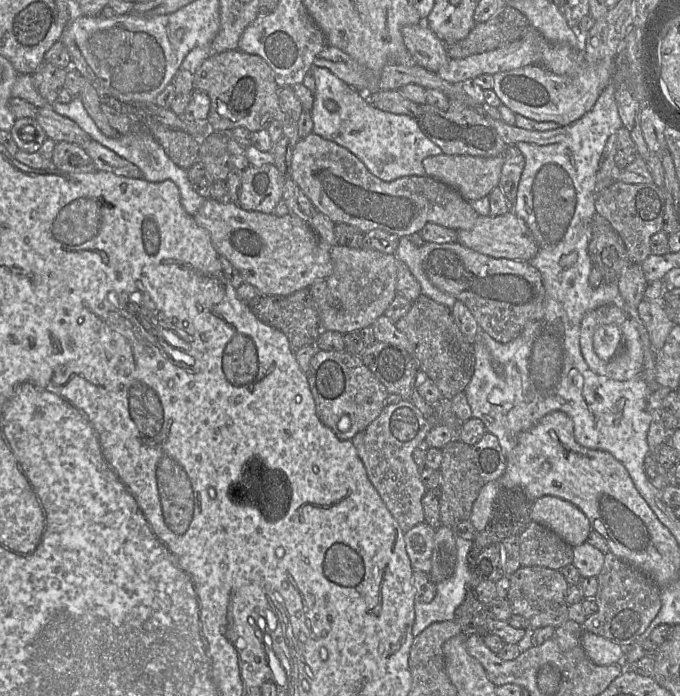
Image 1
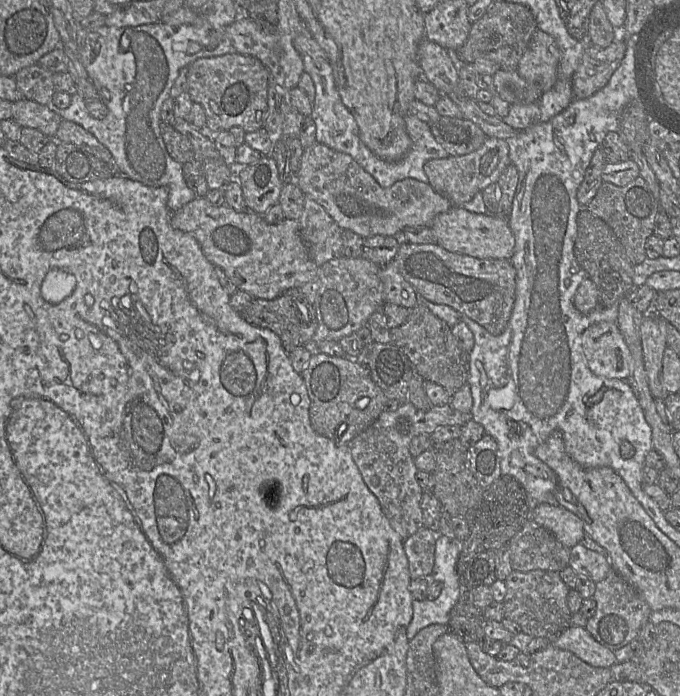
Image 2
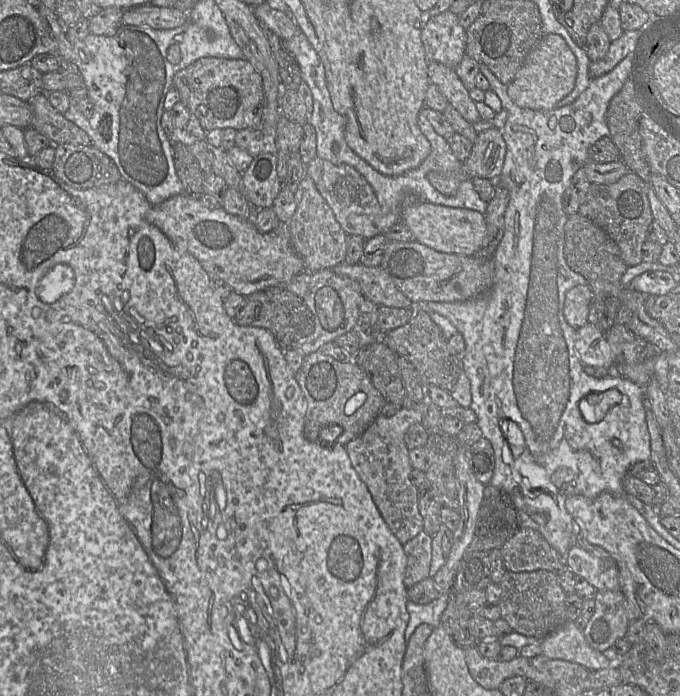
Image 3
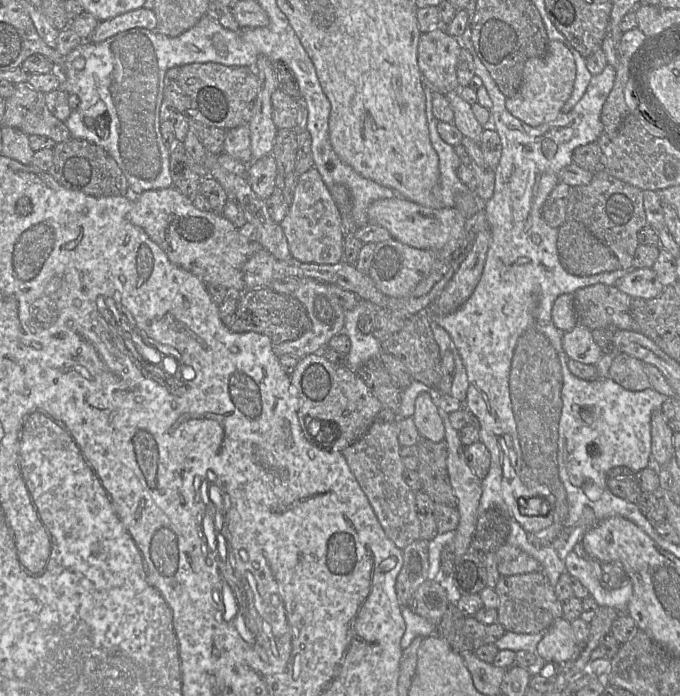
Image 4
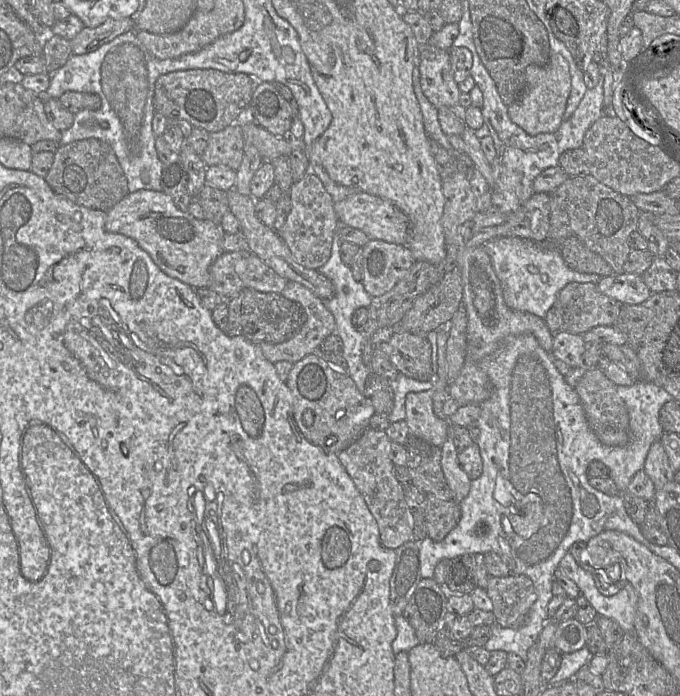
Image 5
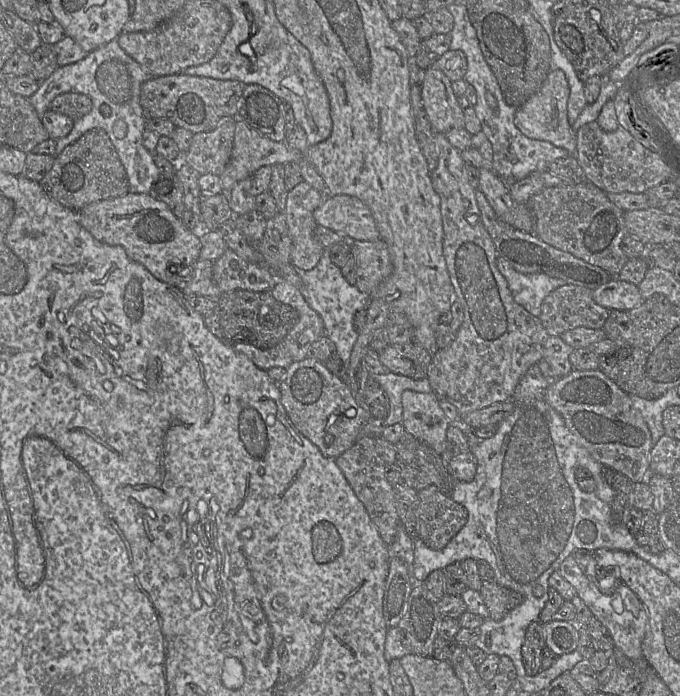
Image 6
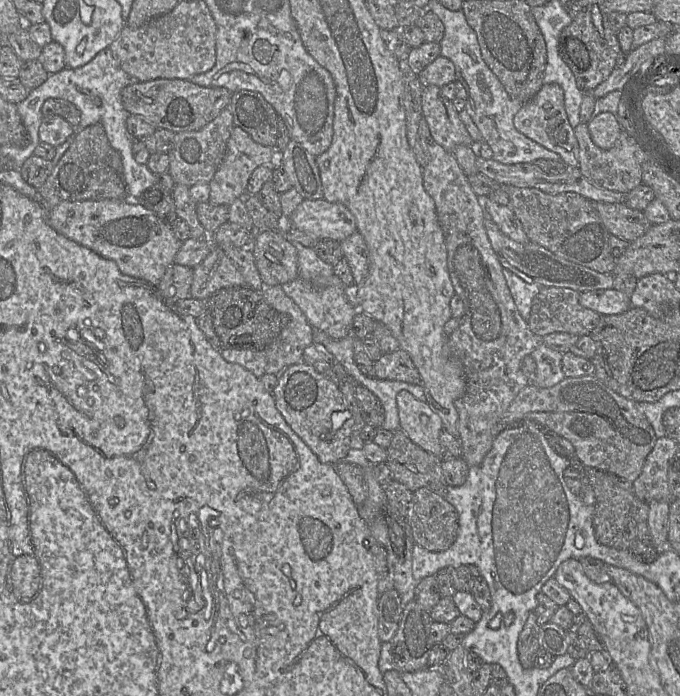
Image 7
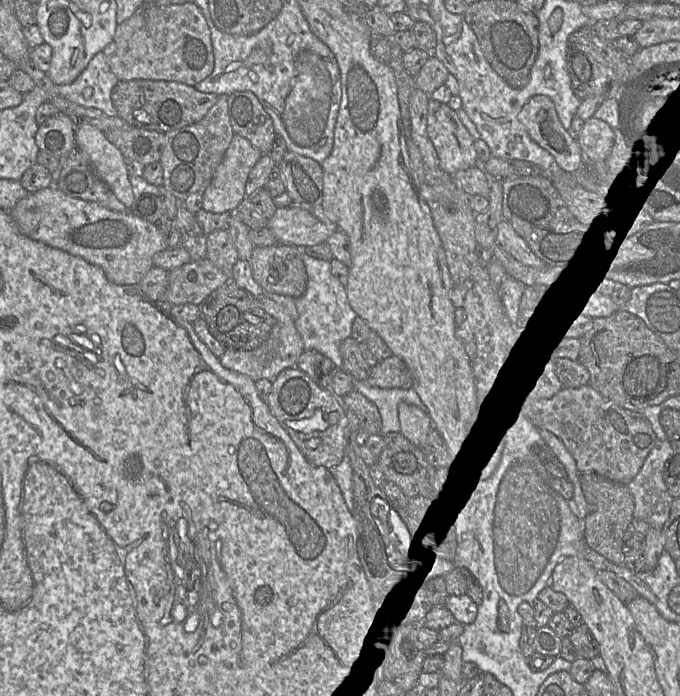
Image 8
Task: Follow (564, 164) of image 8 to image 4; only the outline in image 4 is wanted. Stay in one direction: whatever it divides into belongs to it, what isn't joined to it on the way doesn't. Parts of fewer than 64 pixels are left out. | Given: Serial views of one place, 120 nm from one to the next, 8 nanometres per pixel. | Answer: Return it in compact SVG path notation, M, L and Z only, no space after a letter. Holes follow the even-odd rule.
M549 40L544 57L527 60L519 92L514 97L506 99L507 110L531 127L555 120L573 92L576 73L575 60L569 49L559 41Z

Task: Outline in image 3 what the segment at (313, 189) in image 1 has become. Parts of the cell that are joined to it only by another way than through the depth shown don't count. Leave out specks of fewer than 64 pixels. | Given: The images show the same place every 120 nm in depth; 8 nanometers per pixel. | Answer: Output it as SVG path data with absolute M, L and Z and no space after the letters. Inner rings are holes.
M316 157L307 165L307 176L315 183L319 193L332 209L336 220L347 235L357 235L364 239L383 234L391 226L401 221L402 210L420 203L413 194L407 194L402 207L382 208L367 180L352 166L335 165Z

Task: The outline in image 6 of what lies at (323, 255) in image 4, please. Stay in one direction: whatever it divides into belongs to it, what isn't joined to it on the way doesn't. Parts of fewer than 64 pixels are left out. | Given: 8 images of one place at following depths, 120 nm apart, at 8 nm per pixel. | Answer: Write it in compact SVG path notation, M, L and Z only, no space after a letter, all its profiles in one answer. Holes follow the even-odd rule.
M305 181L288 192L284 213L291 238L291 264L297 270L313 269L324 251L315 235L318 225L313 216L323 200L324 194Z

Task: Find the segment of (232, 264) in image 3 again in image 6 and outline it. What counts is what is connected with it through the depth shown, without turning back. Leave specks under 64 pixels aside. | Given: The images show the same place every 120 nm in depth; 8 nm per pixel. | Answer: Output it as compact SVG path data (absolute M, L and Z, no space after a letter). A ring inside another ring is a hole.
M128 192L126 195L113 199L106 199L90 203L78 210L79 223L99 242L122 247L127 256L145 267L158 280L178 286L186 283L185 276L179 275L181 270L172 271L178 265L193 266L199 260L201 241L200 238L188 229L175 216L168 205L153 198L149 193Z

